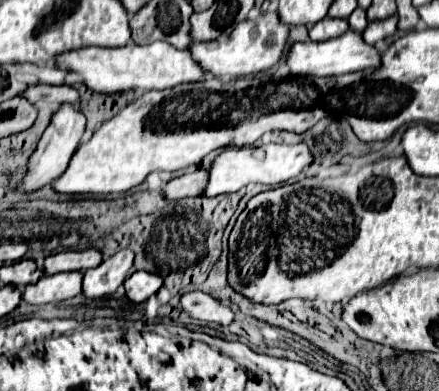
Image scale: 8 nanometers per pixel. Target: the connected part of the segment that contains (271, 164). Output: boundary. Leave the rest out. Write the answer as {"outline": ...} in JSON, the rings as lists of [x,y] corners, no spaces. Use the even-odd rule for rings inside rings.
{"outline":[[[267,143],[267,145],[261,145],[261,147],[229,147],[213,161],[211,179],[209,179],[207,191],[203,195],[233,193],[233,191],[239,191],[241,187],[245,187],[247,183],[279,185],[283,181],[289,181],[289,179],[297,177],[313,161],[315,161],[315,157],[309,151],[307,143],[297,143],[297,145]]]}

